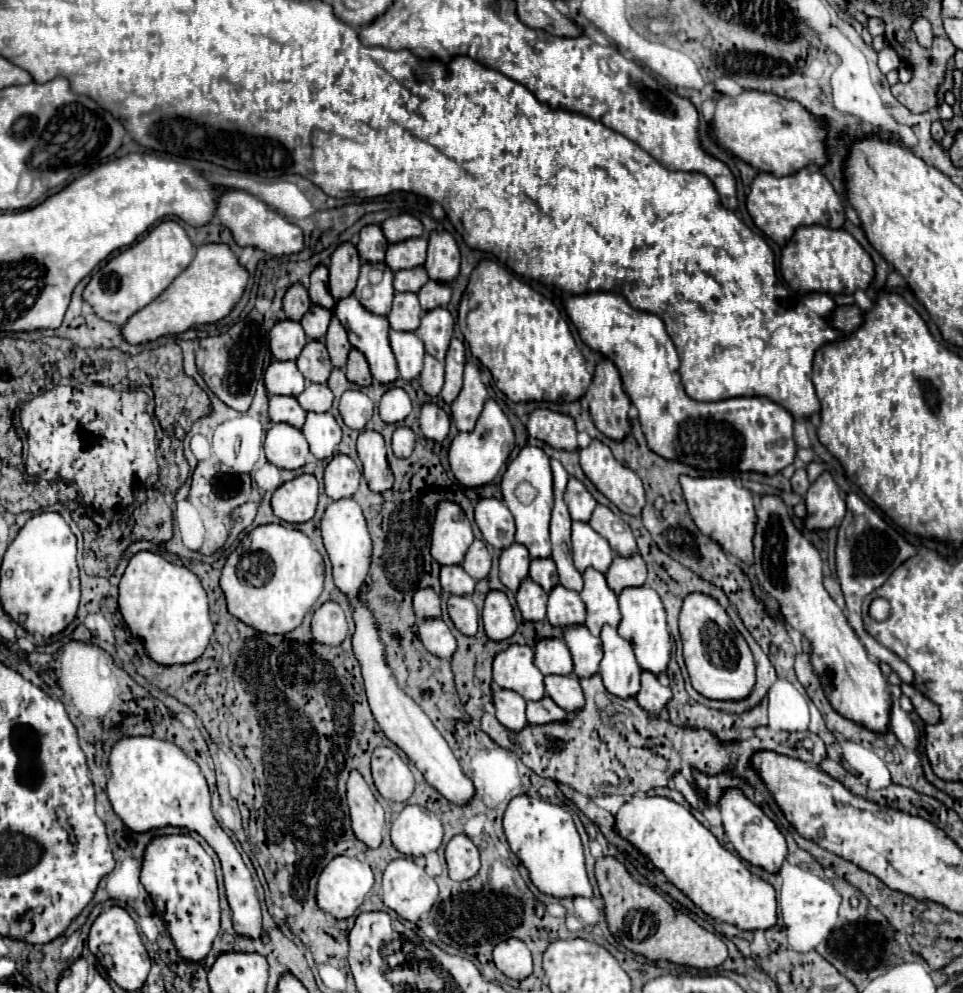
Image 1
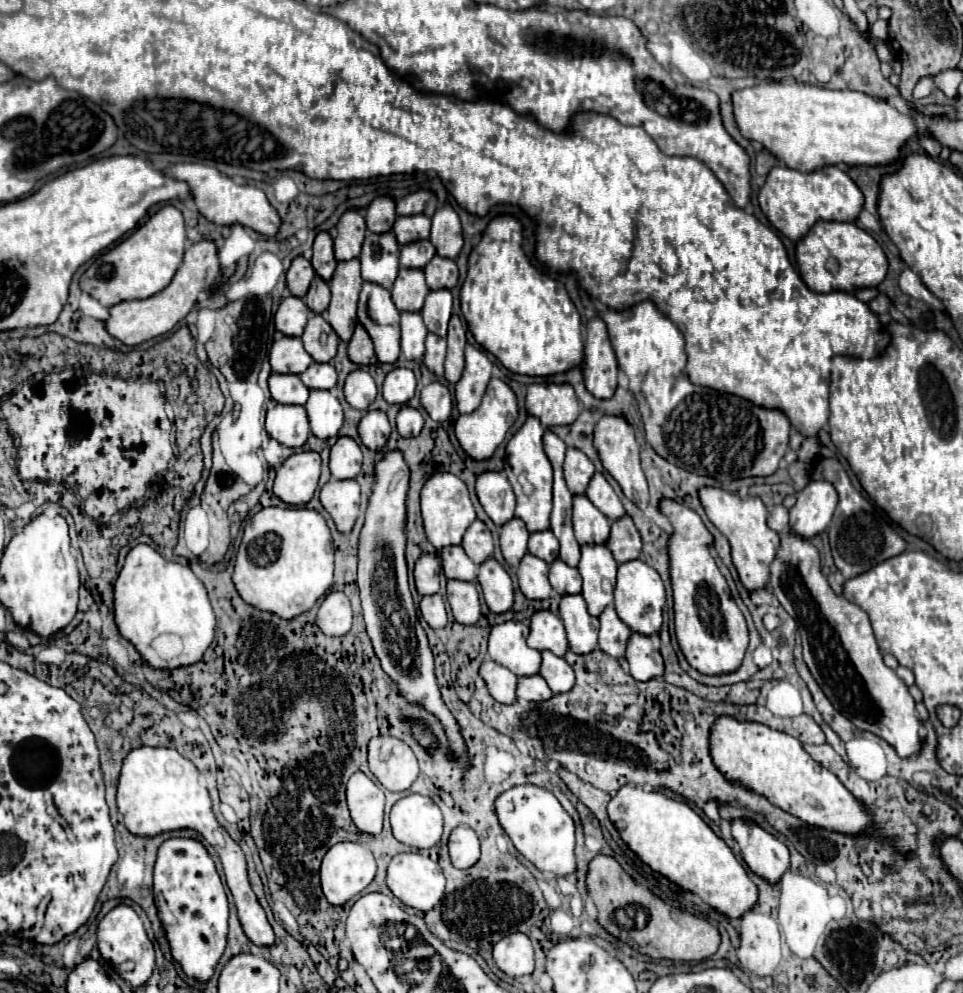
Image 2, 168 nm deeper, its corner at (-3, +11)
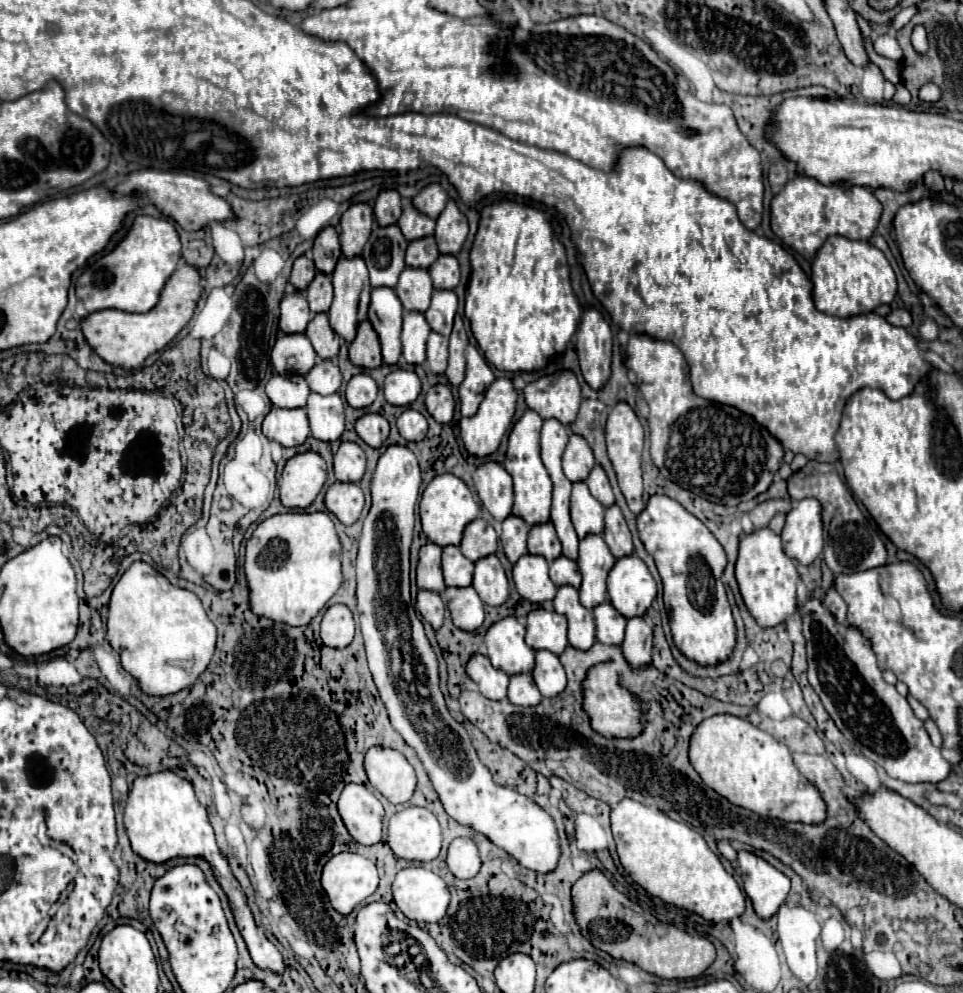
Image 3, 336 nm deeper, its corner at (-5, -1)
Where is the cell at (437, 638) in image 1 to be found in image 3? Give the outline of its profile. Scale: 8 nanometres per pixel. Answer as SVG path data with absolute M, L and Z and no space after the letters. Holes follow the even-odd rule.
M419 589L415 607L433 625L433 629L439 629L443 625L445 605L443 605L443 599L441 599L439 593L429 593L425 589Z

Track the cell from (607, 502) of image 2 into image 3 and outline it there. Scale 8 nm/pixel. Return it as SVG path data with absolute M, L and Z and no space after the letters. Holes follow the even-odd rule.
M595 463L595 467L591 469L591 473L589 473L589 477L587 477L585 483L589 485L591 495L593 495L603 507L609 507L609 505L615 503L615 497L613 497L613 491L611 491L609 479L607 479L607 475L605 475L605 471L603 471L603 467L601 467L599 463Z

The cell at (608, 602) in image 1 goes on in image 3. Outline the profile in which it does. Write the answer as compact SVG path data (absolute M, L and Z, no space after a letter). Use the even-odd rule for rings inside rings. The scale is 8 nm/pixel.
M589 533L589 537L579 541L579 571L583 575L579 587L579 601L583 607L593 609L607 601L607 573L615 565L611 549L605 545L601 535Z

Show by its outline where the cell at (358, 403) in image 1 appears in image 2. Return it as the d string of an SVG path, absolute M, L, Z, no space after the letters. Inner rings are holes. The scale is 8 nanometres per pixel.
M355 369L349 373L349 377L345 379L345 399L353 409L365 411L377 395L377 387L373 377L363 371L363 369Z

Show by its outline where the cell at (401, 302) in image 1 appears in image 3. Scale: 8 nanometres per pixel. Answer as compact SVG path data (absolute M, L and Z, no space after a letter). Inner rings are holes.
M405 267L399 275L399 283L395 287L405 311L421 311L425 313L433 295L433 281L427 269L409 269Z

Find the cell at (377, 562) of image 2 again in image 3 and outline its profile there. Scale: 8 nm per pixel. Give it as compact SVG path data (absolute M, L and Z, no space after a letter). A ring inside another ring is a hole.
M389 445L387 451L379 457L377 469L371 479L373 505L371 505L369 515L363 521L363 531L359 537L359 553L357 553L357 563L355 563L357 565L357 611L359 611L361 633L365 639L369 671L387 707L393 729L397 729L397 733L401 733L407 745L415 749L447 815L453 817L457 823L467 825L477 833L483 833L491 843L495 843L497 847L507 851L511 857L515 857L523 867L539 871L539 873L549 873L557 867L559 853L561 853L559 837L557 837L551 815L543 811L535 801L527 799L525 795L519 795L517 791L509 787L497 785L491 779L491 773L489 769L485 769L485 765L481 765L465 727L457 723L445 707L445 699L439 689L437 659L425 637L423 625L417 619L415 605L411 603L410 548L419 485L421 485L421 475L419 475L419 465L417 465L417 457L413 455L413 451L403 445Z

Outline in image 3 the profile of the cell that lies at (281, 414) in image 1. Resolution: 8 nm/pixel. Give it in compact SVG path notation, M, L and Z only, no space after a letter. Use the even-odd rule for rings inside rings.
M273 375L267 381L267 395L271 399L271 403L275 407L285 407L285 409L293 409L293 407L305 407L307 397L311 393L307 381L303 375Z

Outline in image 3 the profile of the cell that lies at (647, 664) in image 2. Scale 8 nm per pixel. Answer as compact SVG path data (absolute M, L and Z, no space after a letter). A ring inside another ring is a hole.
M631 617L627 619L623 653L633 667L641 667L651 663L651 639L653 639L653 623L647 617Z

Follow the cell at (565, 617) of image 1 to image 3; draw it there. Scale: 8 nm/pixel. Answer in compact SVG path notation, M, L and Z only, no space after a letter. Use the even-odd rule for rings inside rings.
M561 555L549 563L549 575L555 585L573 585L579 589L581 585L581 573L577 569L575 561L569 561L569 557Z

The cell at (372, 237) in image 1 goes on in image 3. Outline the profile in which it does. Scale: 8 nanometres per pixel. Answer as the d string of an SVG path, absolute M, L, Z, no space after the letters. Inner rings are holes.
M395 189L381 191L373 205L375 219L379 225L393 225L401 217L401 195Z

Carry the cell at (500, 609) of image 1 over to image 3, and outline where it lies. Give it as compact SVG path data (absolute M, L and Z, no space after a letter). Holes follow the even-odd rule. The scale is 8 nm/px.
M489 555L489 557L483 557L481 561L475 561L473 587L487 605L499 607L507 601L509 585L497 555Z

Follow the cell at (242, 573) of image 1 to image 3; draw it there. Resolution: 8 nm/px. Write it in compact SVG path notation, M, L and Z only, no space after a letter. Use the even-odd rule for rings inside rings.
M283 513L257 525L247 541L245 575L251 589L251 611L293 627L309 621L337 593L341 575L341 541L327 513Z

